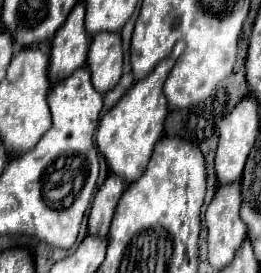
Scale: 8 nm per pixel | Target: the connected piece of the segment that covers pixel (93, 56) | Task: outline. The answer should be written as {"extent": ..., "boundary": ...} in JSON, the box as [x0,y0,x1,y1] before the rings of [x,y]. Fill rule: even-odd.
{"extent":[88,33,122,93],"boundary":[[[98,33],[92,37],[88,51],[88,69],[92,73],[92,85],[100,93],[116,87],[122,75],[122,43],[118,33]]]}

